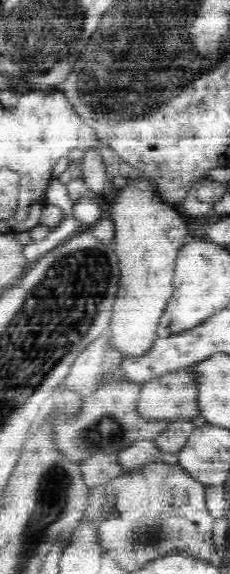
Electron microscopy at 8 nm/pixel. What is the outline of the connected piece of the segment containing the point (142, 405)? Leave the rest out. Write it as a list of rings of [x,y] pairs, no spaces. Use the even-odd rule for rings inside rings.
[[[188,368],[167,370],[139,385],[135,409],[146,420],[191,420],[199,415],[196,404],[196,383]]]

